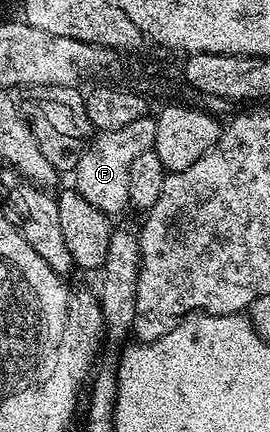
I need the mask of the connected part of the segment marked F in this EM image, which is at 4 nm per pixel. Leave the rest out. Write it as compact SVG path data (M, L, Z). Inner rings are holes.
M147 115L136 123L128 123L128 127L120 127L118 131L102 131L97 136L83 148L78 158L76 188L80 195L84 195L84 199L88 199L88 203L92 203L92 207L100 207L100 211L107 215L115 215L130 205L128 167L132 167L132 159L136 159L136 155L154 148L156 120Z

